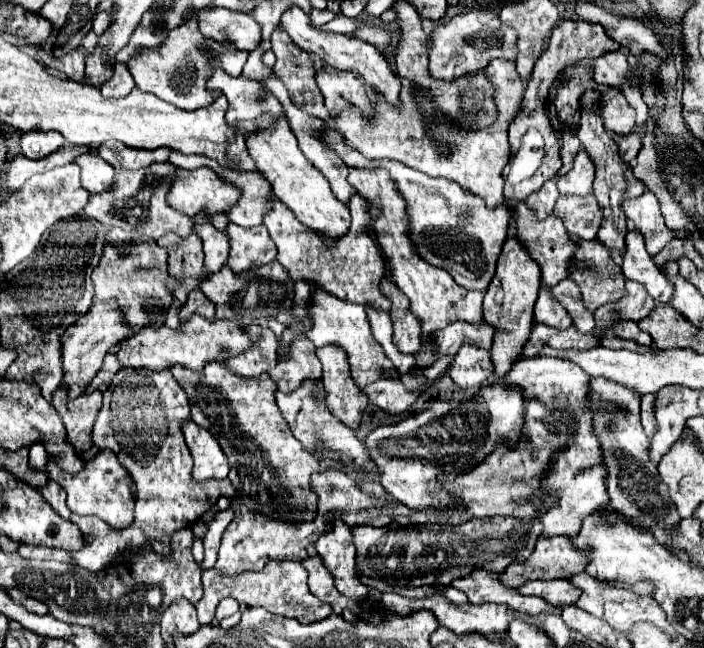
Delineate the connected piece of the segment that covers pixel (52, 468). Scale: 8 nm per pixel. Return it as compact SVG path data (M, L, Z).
M102 450L94 458L86 460L86 466L78 474L68 474L60 470L54 460L48 460L48 476L58 482L68 492L68 508L74 514L94 514L100 516L109 525L126 525L134 522L135 500L132 500L130 484L132 478L128 476L126 468L116 460L116 456L110 450Z

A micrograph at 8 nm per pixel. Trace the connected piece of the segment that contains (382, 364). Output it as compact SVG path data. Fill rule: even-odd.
M314 290L308 310L314 320L314 326L308 330L306 336L314 342L316 348L322 348L328 344L336 344L336 346L344 348L348 362L350 362L350 374L360 388L366 388L368 384L372 384L380 378L396 378L396 380L400 378L396 366L386 358L386 354L382 352L382 346L374 340L374 336L370 332L370 322L368 322L366 310L360 304L344 302L324 290Z

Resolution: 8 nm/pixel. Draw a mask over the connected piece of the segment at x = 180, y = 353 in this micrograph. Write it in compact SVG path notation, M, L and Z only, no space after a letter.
M194 314L190 320L182 322L180 330L172 330L168 326L146 326L138 330L130 340L122 342L120 352L116 354L120 364L126 368L148 368L154 372L172 368L174 364L180 364L190 370L202 370L206 362L216 362L224 360L226 354L228 358L234 358L242 352L246 352L252 346L252 340L244 332L238 322L232 320L214 320L208 322L206 318Z

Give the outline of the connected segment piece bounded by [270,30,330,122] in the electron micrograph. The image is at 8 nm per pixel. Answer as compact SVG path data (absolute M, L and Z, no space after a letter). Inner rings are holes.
M274 30L270 42L272 42L272 52L276 54L276 64L272 66L272 70L274 70L274 74L284 82L284 86L288 88L290 100L292 100L300 110L304 110L306 114L328 122L328 120L330 120L330 114L328 114L326 108L324 108L322 92L318 92L318 84L316 84L316 80L314 80L314 72L316 72L316 70L314 70L314 66L312 66L312 56L310 56L310 52L298 48L298 44L294 44L294 40L290 40L290 36L288 36L284 30Z

